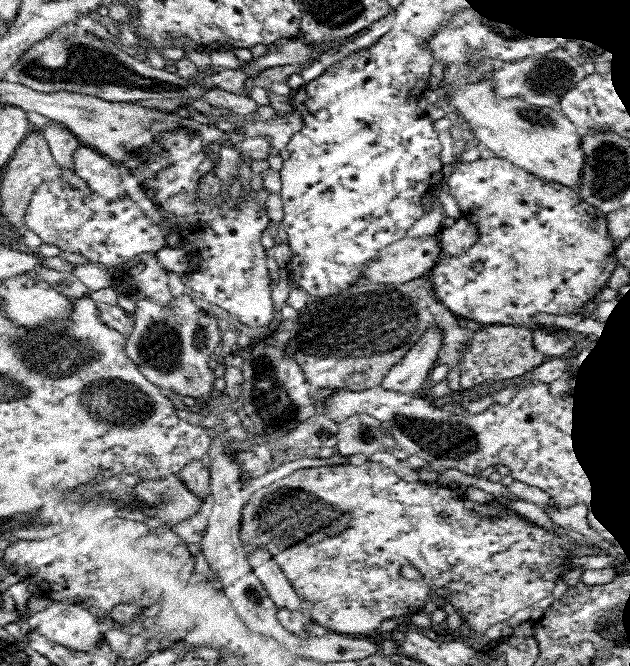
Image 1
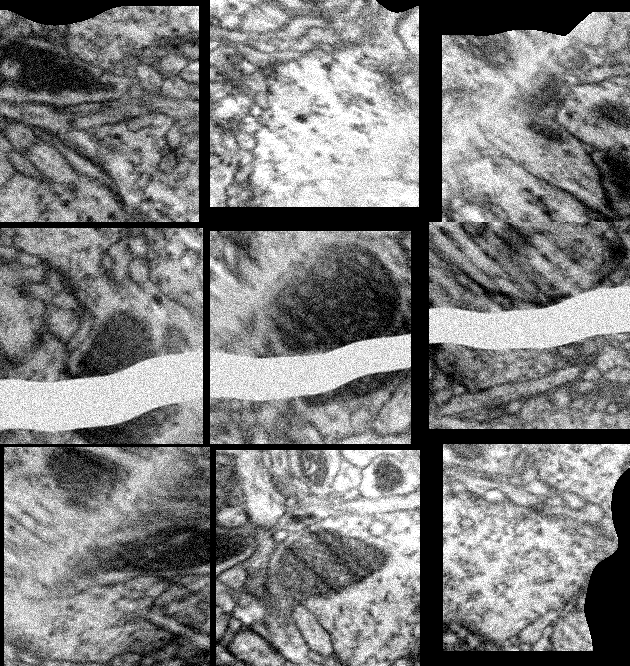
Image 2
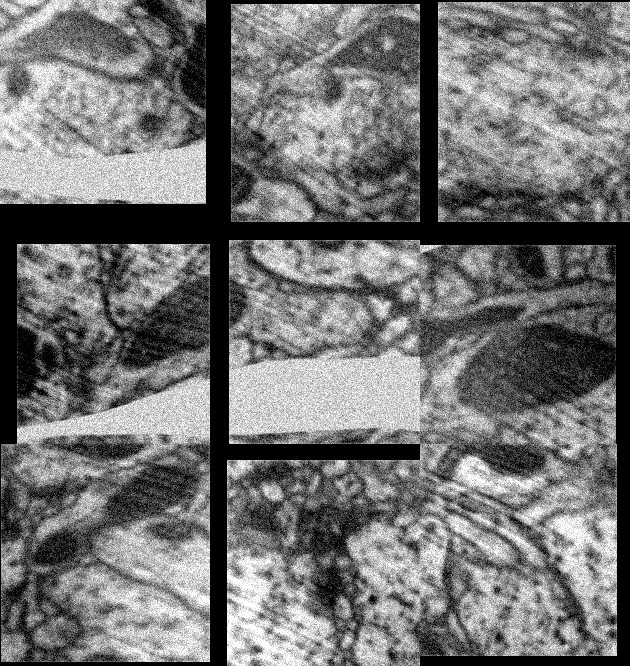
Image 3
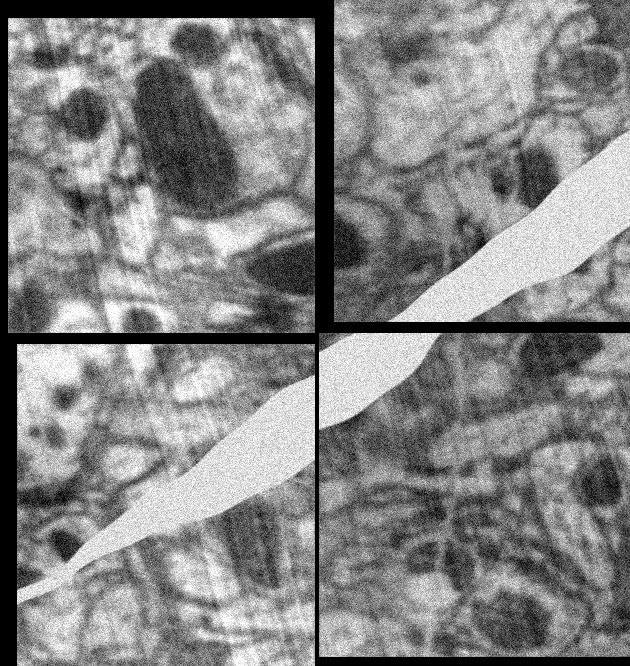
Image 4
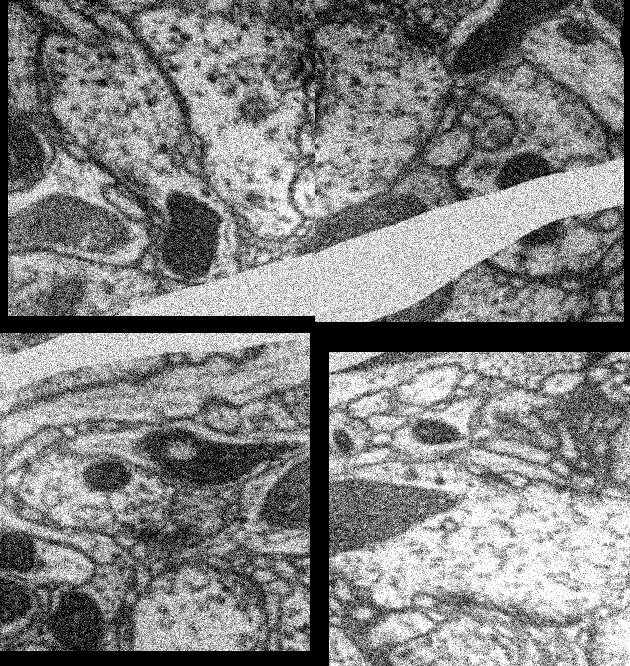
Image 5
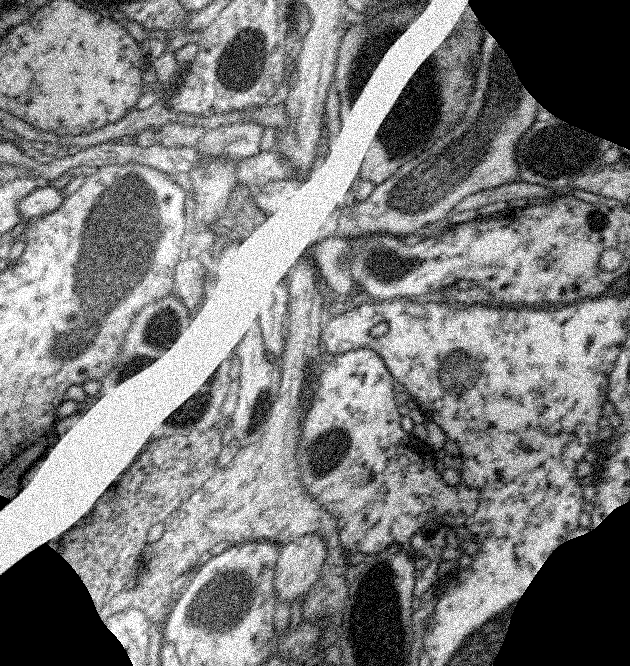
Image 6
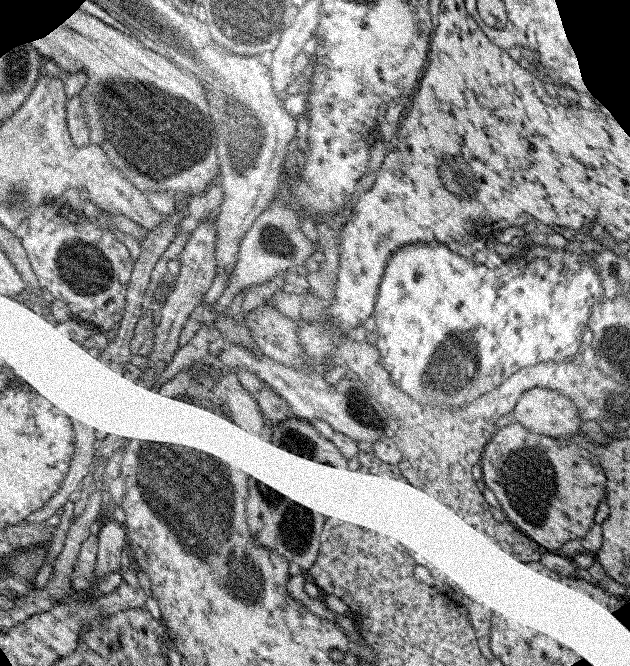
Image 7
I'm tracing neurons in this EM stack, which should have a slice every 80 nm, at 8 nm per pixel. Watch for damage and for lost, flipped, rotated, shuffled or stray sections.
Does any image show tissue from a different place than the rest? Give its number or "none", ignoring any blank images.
4

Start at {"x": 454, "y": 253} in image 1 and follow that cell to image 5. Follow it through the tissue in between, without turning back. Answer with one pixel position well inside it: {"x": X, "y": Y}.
{"x": 492, "y": 135}

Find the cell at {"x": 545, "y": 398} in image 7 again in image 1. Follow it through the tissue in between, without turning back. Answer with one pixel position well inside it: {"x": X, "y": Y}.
{"x": 408, "y": 258}

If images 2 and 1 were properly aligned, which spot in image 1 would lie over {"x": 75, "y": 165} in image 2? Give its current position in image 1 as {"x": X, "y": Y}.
{"x": 110, "y": 166}

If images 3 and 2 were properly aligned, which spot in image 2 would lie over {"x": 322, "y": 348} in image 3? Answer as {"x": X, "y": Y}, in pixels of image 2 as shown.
{"x": 501, "y": 385}

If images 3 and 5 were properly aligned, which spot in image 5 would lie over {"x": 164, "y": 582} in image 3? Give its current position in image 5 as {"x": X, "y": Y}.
{"x": 569, "y": 79}

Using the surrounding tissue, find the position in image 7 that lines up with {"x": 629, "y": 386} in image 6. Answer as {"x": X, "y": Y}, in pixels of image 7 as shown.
{"x": 502, "y": 32}

